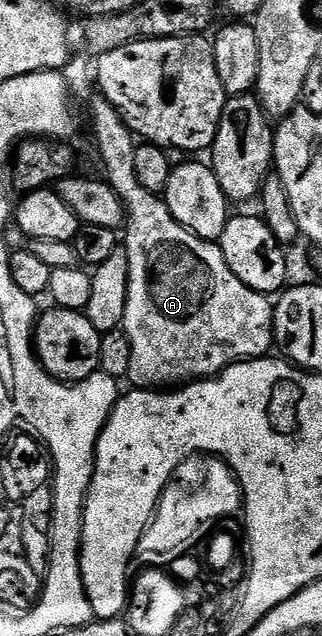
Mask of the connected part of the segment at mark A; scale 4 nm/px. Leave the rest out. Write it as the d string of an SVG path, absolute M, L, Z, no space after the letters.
M95 96L91 102L91 130L95 133L95 142L99 145L99 154L103 157L103 170L105 180L117 192L117 196L123 202L125 211L125 249L127 252L127 263L129 264L129 296L125 304L125 316L123 317L122 329L129 336L129 344L133 344L133 360L129 363L129 372L126 381L135 388L167 388L172 384L190 384L196 380L213 378L216 374L226 370L234 362L246 362L253 358L261 358L272 353L275 346L275 307L272 299L266 294L257 292L249 288L225 264L225 256L221 248L214 242L206 242L205 239L197 237L193 232L189 232L180 222L169 212L166 201L160 195L149 192L149 188L144 188L141 180L137 180L137 145L136 135L131 133L131 129L123 123L123 117L119 115L119 109L109 100L102 96Z

